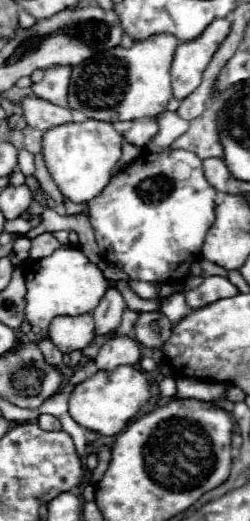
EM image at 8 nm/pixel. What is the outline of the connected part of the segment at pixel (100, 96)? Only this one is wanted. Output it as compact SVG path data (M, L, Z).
M155 34L135 42L131 48L111 48L97 52L83 64L73 68L69 84L69 106L91 120L123 122L137 118L153 118L165 112L171 100L171 60L179 40L171 34Z

